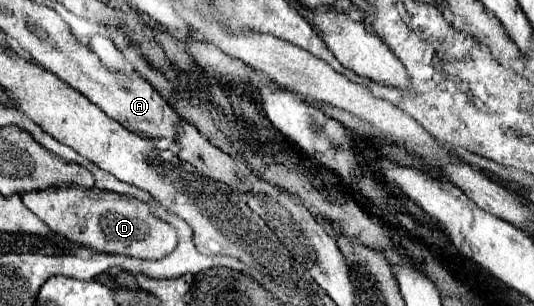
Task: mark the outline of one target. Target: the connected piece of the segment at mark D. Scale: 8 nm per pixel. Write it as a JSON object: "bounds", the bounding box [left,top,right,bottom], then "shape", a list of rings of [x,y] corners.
{"bounds":[22,185,178,259],"shape":[[[68,185],[28,191],[22,195],[22,203],[54,233],[96,251],[122,253],[138,259],[162,259],[178,245],[178,231],[170,223],[158,219],[148,203],[138,201],[132,195]]]}

